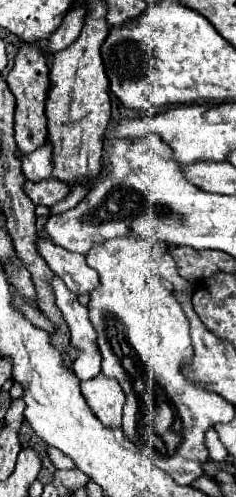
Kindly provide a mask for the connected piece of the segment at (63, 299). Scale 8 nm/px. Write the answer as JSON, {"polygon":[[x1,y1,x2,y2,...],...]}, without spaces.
{"polygon":[[54,277,52,287,56,293,56,305,60,307,64,321,70,327,72,333,72,347,76,347,76,361,74,361,74,373,80,381,94,379,100,373,100,351,98,351,98,333,88,319,88,307,78,303,78,297,62,283,62,279]]}

